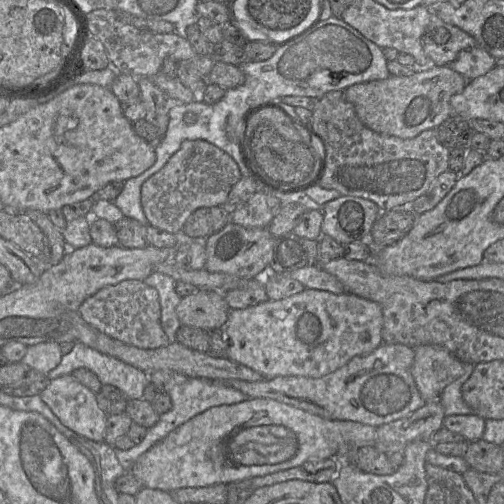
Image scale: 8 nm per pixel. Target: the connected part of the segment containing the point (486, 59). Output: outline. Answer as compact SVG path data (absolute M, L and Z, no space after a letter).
M482 47L462 51L450 67L467 81L483 76L496 66L496 59Z

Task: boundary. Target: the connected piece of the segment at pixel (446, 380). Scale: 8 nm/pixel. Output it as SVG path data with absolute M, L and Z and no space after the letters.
M439 346L412 348L411 375L415 385L424 401L437 400L443 389L463 374L464 363Z

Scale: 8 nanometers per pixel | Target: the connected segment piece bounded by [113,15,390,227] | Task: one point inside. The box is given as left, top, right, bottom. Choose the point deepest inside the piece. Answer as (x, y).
(331, 55)

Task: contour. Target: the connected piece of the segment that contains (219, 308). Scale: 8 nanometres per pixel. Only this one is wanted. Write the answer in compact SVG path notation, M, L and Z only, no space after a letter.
M202 290L181 299L176 314L182 326L212 331L225 328L229 318L229 307L225 292Z

